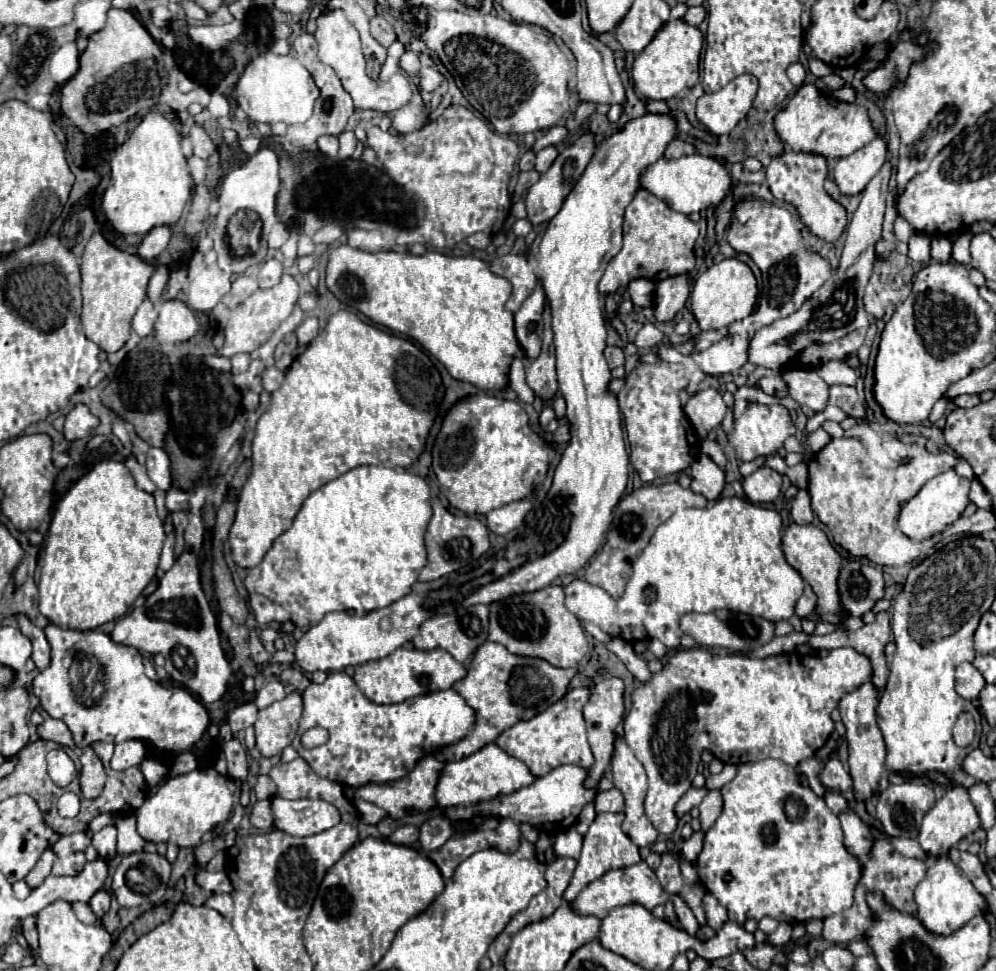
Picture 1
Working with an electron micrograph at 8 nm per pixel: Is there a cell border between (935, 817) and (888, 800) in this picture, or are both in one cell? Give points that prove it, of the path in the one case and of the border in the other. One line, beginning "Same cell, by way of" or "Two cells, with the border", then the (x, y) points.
Two cells, with the border (917, 839), (918, 834), (920, 833), (920, 826), (922, 825), (924, 814), (930, 808), (932, 808), (932, 806), (937, 802), (938, 797)

